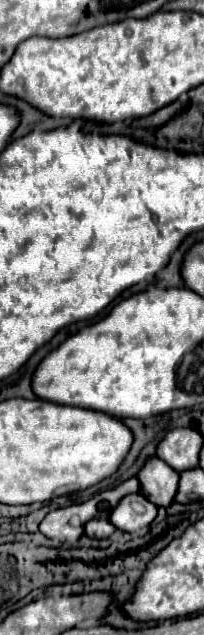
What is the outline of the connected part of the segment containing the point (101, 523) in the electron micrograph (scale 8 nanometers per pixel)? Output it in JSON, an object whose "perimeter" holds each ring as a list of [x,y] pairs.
{"perimeter":[[[94,518],[84,526],[84,532],[88,538],[108,538],[110,534],[114,534],[114,526],[108,520]]]}

